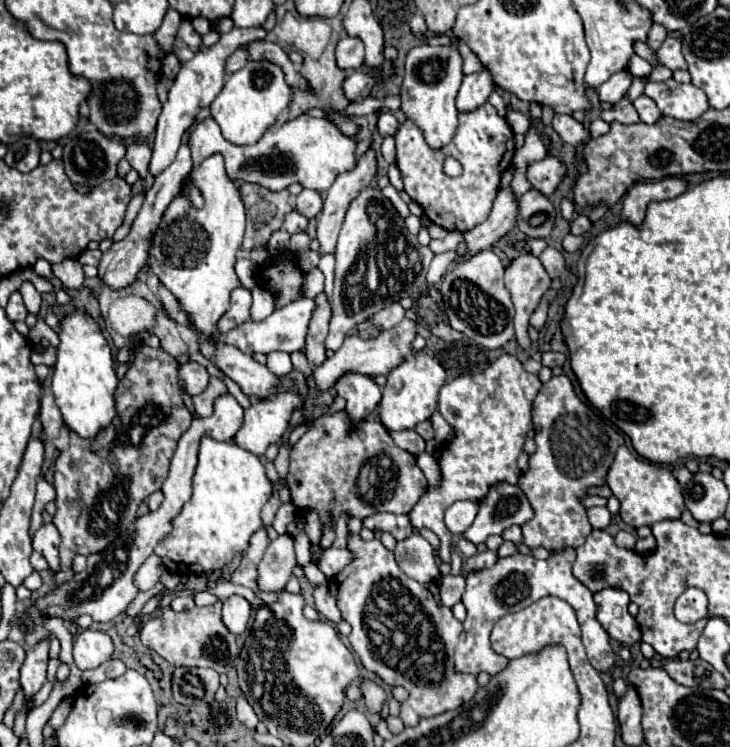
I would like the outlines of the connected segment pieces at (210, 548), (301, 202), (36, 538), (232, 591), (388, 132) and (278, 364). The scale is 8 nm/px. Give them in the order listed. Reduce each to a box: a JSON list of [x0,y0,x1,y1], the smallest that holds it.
[[155,437,273,575],[295,189,323,217],[33,523,59,571],[211,579,267,609],[377,111,399,137],[269,351,293,377]]

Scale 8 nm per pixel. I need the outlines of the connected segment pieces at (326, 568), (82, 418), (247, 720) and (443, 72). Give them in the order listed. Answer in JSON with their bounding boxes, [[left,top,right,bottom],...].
[[319,555,351,579],[53,311,119,439],[237,697,259,729],[401,37,463,149]]

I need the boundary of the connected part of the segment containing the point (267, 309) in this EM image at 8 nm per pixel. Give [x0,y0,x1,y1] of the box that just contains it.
[249,287,275,323]

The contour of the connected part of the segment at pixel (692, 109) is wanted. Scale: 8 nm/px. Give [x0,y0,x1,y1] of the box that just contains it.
[645,79,709,121]

